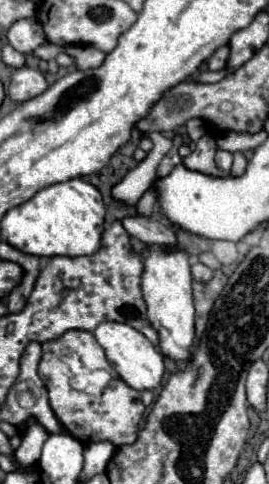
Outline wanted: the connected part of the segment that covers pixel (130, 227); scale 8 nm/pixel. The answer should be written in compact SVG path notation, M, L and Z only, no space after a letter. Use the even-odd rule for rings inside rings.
M131 215L131 217L125 217L121 223L125 231L129 231L129 235L141 239L147 245L153 245L153 243L175 245L177 243L175 231L169 225L165 225L165 221L157 221L143 215Z

